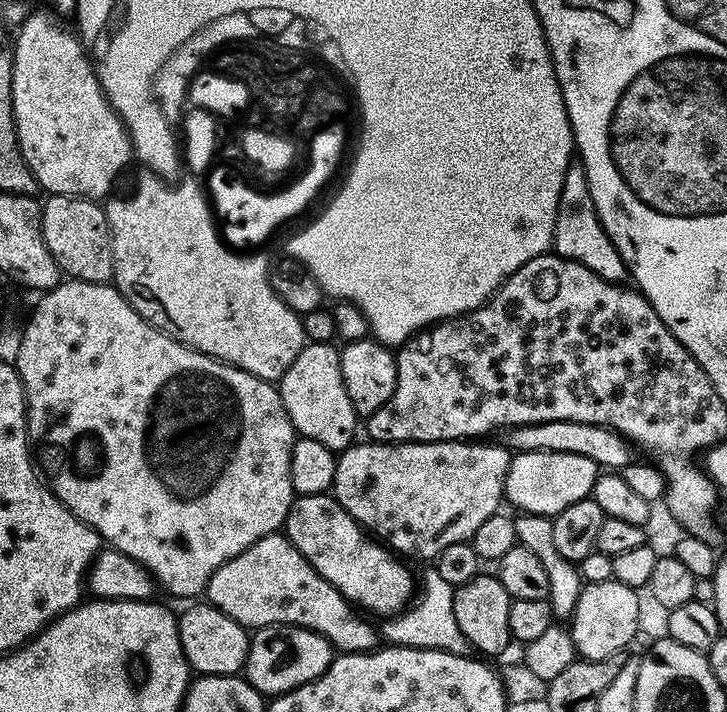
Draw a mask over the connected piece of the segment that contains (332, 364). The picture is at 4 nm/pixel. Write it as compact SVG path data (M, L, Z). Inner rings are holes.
M305 343L298 358L290 362L278 387L293 429L303 439L322 442L322 446L333 450L343 450L357 439L358 417L350 394L346 394L346 382L342 382L340 348L335 343Z

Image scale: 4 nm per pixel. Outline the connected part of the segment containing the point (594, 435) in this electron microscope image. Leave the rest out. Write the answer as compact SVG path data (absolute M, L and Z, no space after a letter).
M542 422L541 424L523 424L517 428L507 429L507 447L513 453L518 452L557 452L558 454L582 454L582 458L590 458L604 470L622 470L633 463L634 448L623 436L619 436L613 428L587 424L586 422Z

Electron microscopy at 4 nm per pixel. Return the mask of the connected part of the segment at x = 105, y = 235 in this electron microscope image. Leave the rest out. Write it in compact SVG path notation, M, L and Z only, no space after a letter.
M49 195L40 210L42 238L65 277L106 284L113 279L112 235L103 207L87 196Z

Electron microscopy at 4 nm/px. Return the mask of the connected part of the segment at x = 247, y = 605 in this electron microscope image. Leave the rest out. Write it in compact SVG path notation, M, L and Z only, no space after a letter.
M283 534L254 542L242 554L230 558L208 580L207 603L213 604L249 630L267 624L293 624L324 636L337 653L370 652L377 647L378 632L348 603L333 584L326 582Z

